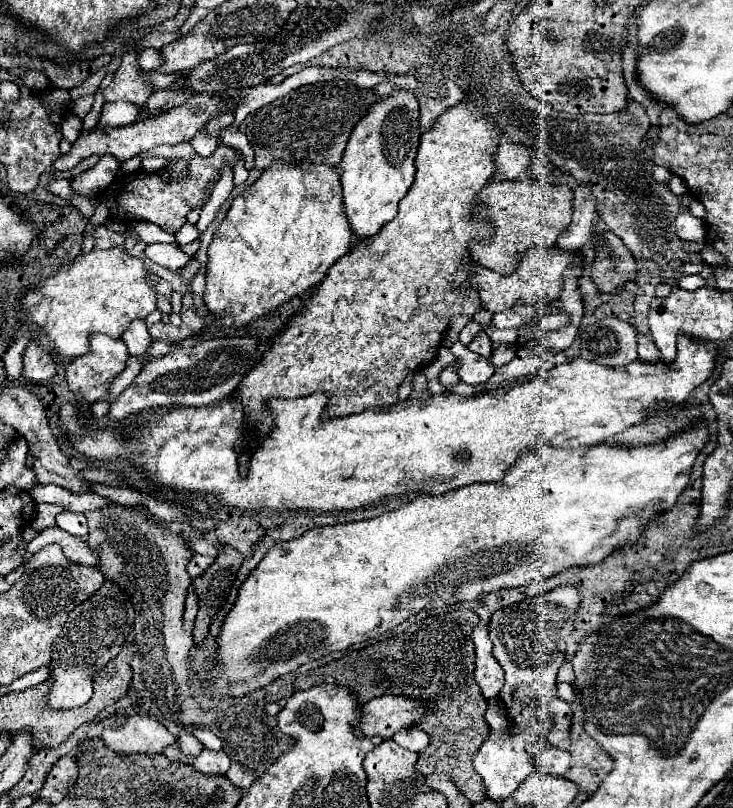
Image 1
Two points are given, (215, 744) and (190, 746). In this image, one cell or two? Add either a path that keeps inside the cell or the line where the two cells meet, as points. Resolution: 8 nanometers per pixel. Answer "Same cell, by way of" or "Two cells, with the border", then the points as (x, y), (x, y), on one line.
Two cells, with the border (179, 727), (180, 730), (186, 731), (187, 733), (194, 735), (201, 743), (203, 743), (203, 745), (206, 748)

